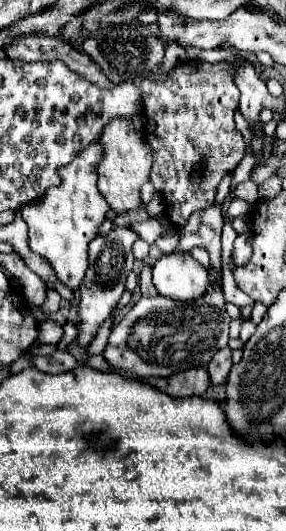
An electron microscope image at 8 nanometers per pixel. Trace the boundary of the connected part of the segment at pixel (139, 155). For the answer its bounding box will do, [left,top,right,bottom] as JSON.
[97,119,153,215]

